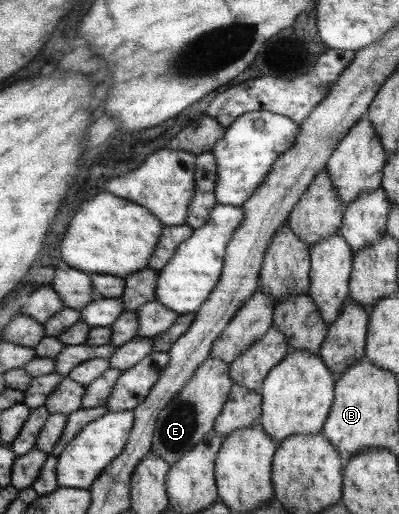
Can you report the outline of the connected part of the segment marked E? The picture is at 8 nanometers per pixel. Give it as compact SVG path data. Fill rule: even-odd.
M206 357L198 365L194 375L176 393L176 397L172 397L166 406L162 407L161 413L154 422L149 452L166 461L168 466L178 461L183 452L191 450L208 432L213 431L215 419L220 415L222 405L230 394L231 386L228 365L222 359Z

